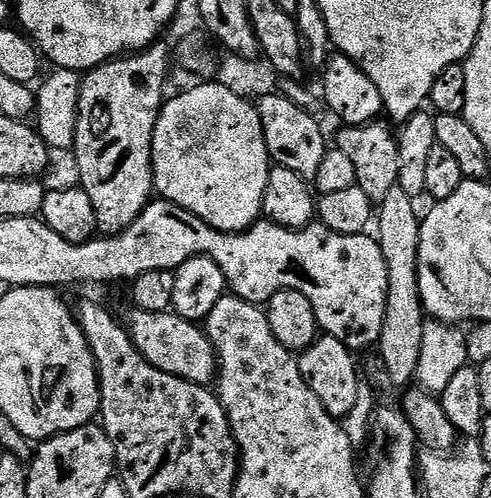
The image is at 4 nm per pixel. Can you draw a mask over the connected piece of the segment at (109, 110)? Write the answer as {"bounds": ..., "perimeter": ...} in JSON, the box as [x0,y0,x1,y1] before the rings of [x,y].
{"bounds":[73,42,173,233],"perimeter":[[[156,42],[151,47],[144,48],[142,52],[132,52],[126,56],[106,60],[104,64],[90,69],[82,77],[75,118],[73,153],[75,152],[75,164],[79,167],[78,183],[93,202],[100,233],[124,232],[153,199],[155,192],[155,175],[151,169],[153,130],[157,126],[159,112],[165,103],[163,83],[167,80],[171,60],[173,64],[172,49],[170,52],[163,42]]]}

